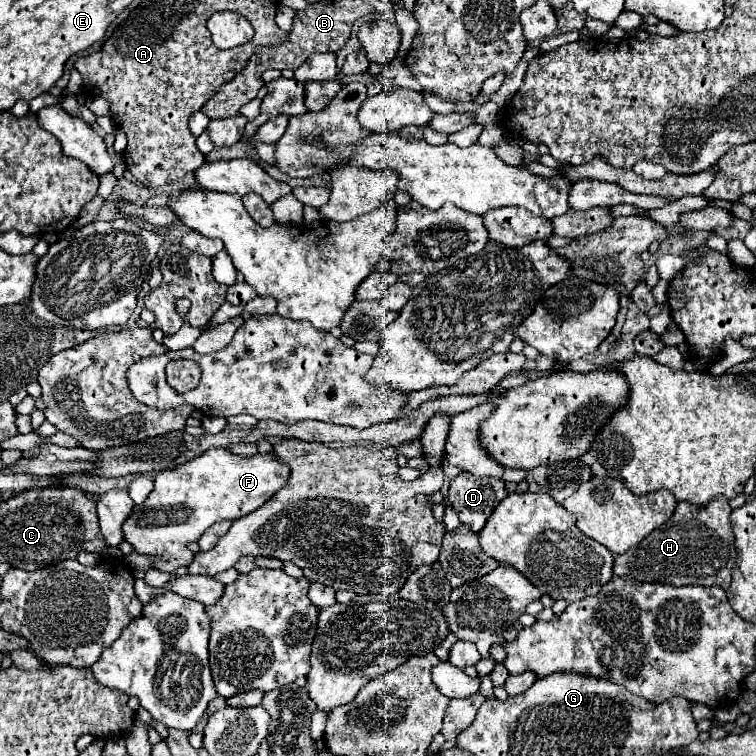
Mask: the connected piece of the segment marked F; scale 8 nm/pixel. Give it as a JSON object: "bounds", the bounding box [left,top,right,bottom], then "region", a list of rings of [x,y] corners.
{"bounds":[123,447,287,573],"region":[[[213,447],[193,461],[155,475],[153,491],[143,505],[135,505],[131,517],[127,517],[123,539],[135,553],[153,557],[153,569],[175,573],[179,567],[188,567],[193,560],[193,554],[187,549],[189,541],[197,541],[217,521],[235,521],[259,509],[287,483],[287,477],[287,465],[277,461],[273,453],[239,457],[229,449]]]}

